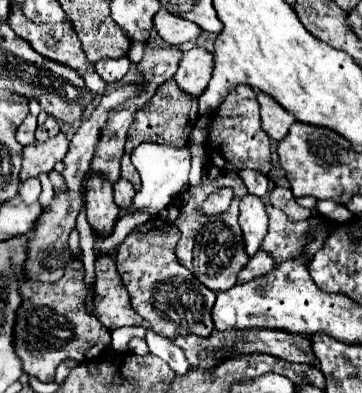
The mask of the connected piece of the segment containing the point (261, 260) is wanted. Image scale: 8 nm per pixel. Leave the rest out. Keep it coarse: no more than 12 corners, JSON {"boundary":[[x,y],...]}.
{"boundary":[[256,251],[238,273],[238,283],[248,283],[272,271],[272,257]]}

